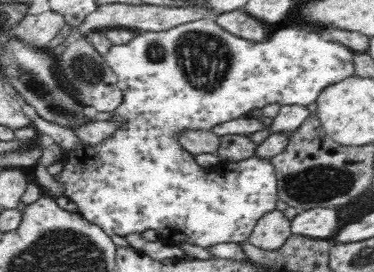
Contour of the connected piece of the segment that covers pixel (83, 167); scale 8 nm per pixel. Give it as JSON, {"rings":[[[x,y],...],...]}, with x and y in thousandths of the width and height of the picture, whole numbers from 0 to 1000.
{"rings":[[[535,70],[532,77],[513,77],[513,85],[495,85],[495,92],[465,99],[449,114],[382,114],[377,129],[358,136],[358,143],[326,165],[305,162],[283,195],[281,210],[299,243],[299,261],[316,279],[316,320],[329,349],[329,379],[299,415],[291,419],[291,438],[305,452],[316,452],[305,489],[289,507],[257,526],[257,533],[230,529],[214,522],[211,533],[171,563],[166,596],[166,625],[142,643],[144,665],[168,680],[163,688],[163,717],[190,732],[209,765],[225,805],[241,820],[270,835],[294,871],[316,864],[316,871],[342,871],[366,857],[377,864],[385,849],[417,849],[428,882],[452,890],[457,904],[487,904],[492,897],[529,904],[540,915],[578,908],[596,893],[644,897],[666,890],[671,879],[679,835],[690,827],[690,813],[738,776],[743,768],[743,739],[749,739],[749,713],[743,713],[743,647],[738,647],[738,610],[727,596],[725,577],[695,581],[690,574],[647,585],[647,592],[610,592],[596,596],[594,607],[553,621],[532,607],[519,581],[513,559],[503,559],[487,522],[481,522],[481,496],[492,482],[524,478],[567,478],[572,467],[647,430],[663,430],[666,415],[682,401],[701,404],[701,393],[717,390],[727,379],[759,386],[818,386],[832,382],[853,364],[856,342],[872,320],[909,305],[930,283],[947,283],[952,250],[947,250],[947,188],[912,162],[869,147],[845,121],[824,118],[807,103],[794,103],[781,92],[754,92],[722,110],[717,136],[701,151],[666,151],[647,143],[639,132],[623,129],[610,114],[591,107],[572,70]]]}

